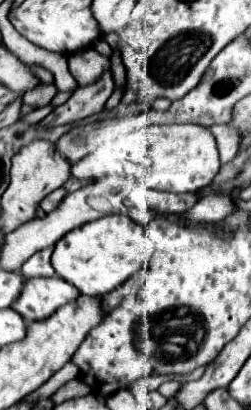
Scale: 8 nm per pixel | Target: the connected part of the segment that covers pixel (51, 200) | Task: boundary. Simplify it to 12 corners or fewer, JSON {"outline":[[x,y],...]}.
{"outline":[[66,189],[50,193],[40,207],[50,213],[64,199]]}

